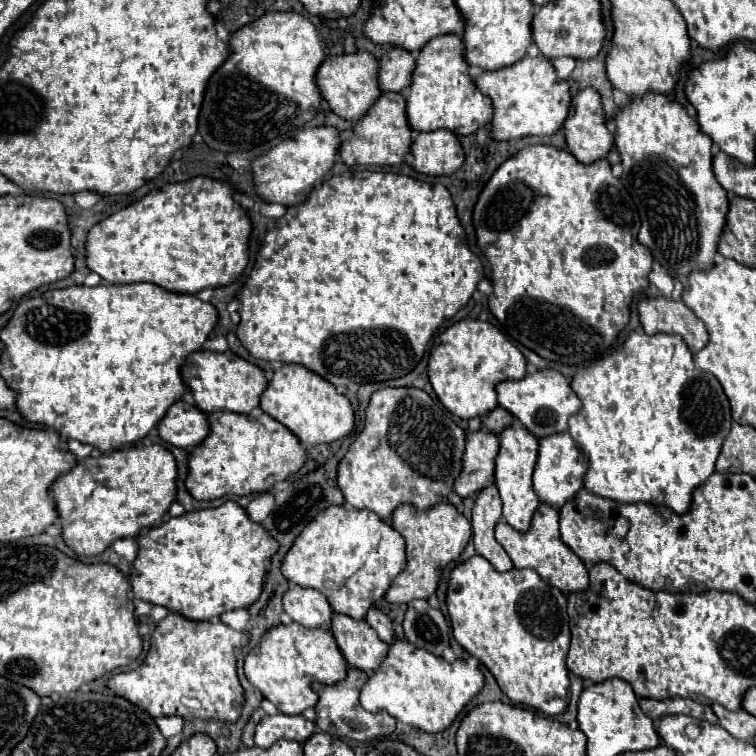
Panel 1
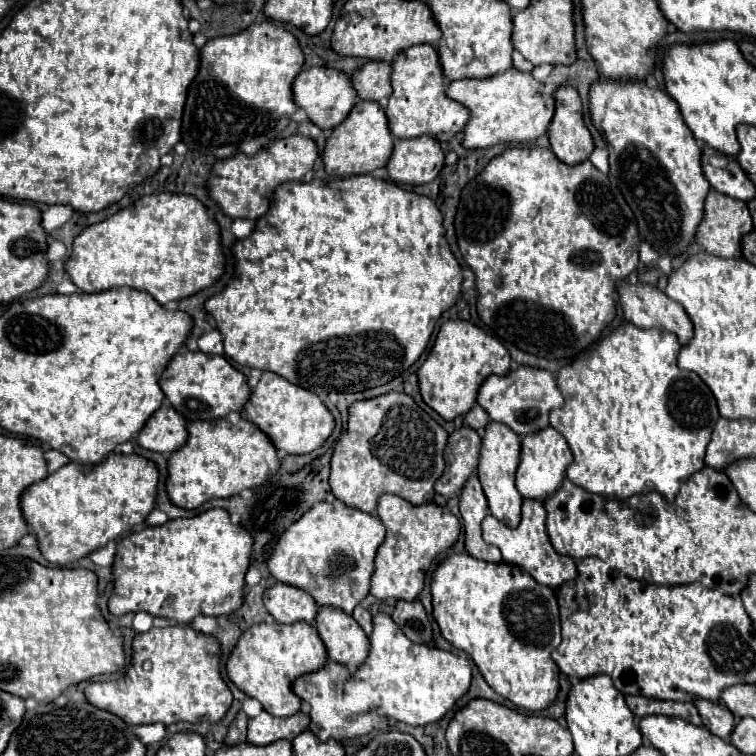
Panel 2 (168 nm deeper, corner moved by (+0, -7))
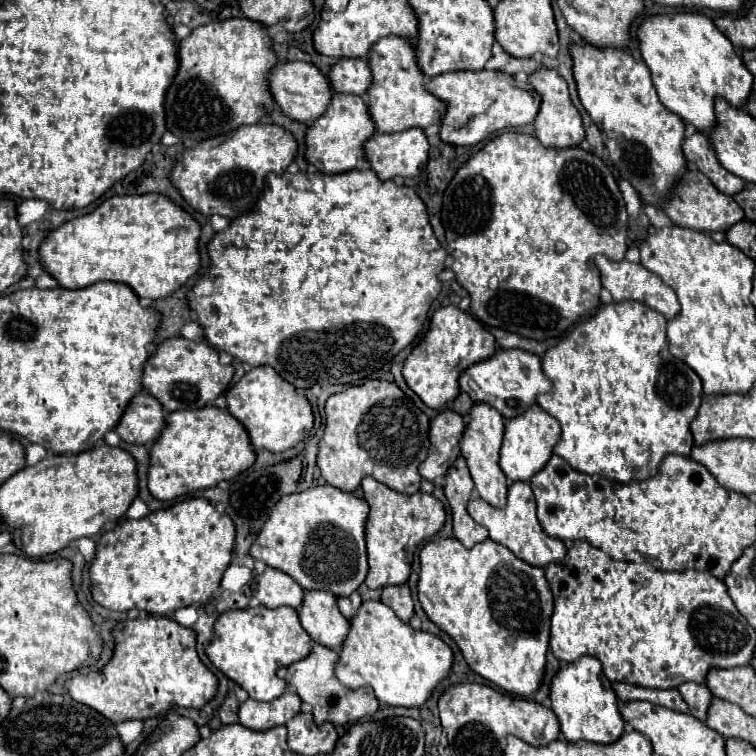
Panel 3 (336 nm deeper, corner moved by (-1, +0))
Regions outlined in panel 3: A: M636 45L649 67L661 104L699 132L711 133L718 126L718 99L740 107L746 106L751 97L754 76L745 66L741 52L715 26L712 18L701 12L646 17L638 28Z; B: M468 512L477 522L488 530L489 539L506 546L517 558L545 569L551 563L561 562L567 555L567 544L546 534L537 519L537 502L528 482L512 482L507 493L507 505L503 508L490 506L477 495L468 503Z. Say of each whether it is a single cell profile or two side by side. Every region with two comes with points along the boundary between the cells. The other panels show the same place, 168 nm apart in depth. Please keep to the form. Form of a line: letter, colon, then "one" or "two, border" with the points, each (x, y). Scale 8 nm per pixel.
A: one
B: one

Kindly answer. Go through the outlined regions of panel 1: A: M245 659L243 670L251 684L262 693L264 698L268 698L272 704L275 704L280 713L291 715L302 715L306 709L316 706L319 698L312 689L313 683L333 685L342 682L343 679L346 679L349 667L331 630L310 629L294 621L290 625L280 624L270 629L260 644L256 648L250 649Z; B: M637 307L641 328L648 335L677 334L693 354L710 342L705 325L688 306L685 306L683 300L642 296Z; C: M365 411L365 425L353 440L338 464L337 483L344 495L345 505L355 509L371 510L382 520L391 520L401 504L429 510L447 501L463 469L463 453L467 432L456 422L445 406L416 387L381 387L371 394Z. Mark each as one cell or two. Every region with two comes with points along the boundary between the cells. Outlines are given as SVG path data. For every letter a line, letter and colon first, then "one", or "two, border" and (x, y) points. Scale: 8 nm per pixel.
A: one
B: one
C: one

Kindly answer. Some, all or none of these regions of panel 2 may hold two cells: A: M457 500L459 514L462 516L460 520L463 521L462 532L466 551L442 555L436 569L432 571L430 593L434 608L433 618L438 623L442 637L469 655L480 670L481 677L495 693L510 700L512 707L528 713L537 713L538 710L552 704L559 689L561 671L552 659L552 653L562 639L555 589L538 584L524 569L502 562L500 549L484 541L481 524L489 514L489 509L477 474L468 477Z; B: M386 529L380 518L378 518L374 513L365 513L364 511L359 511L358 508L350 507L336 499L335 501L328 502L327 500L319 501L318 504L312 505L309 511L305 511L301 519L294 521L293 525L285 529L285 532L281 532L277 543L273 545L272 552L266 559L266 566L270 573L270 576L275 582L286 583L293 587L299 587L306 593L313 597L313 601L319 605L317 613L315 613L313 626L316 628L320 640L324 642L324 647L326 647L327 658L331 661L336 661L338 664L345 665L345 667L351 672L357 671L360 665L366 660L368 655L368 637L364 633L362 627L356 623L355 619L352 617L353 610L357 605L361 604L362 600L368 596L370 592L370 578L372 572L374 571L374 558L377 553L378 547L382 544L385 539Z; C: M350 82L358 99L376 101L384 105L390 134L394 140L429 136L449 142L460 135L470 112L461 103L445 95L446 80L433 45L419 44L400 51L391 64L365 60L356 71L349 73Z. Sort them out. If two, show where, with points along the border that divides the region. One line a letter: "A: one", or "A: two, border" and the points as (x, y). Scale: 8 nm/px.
A: two, border (465, 552), (482, 560), (501, 562)
B: two, border (319, 607), (330, 605), (350, 614)
C: two, border (391, 64), (389, 73), (391, 92), (384, 104)

